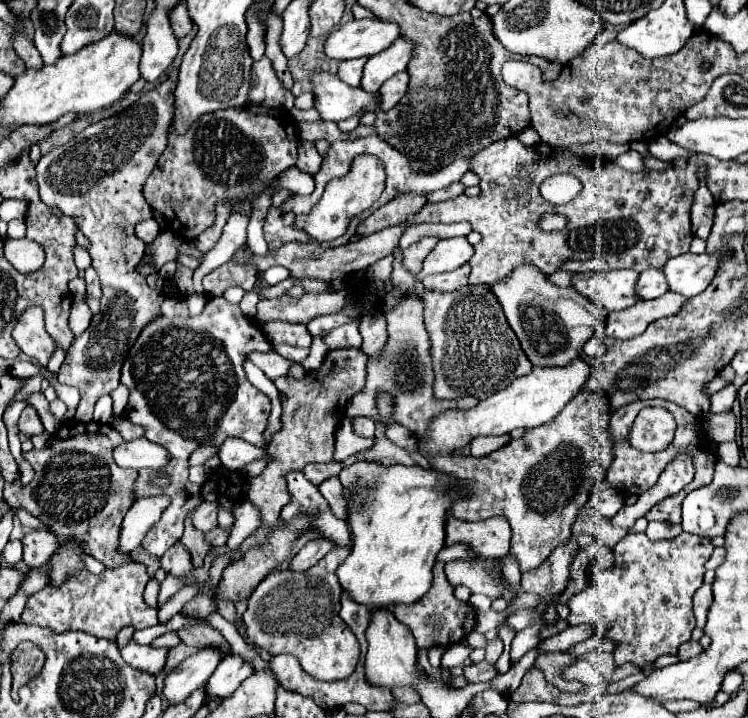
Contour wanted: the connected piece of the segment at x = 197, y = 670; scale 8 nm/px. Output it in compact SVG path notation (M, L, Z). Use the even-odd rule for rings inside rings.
M212 646L200 648L196 654L186 658L172 674L166 676L164 696L168 698L168 702L182 702L184 698L188 698L188 694L192 694L192 690L204 686L206 680L214 674L220 660L222 652Z

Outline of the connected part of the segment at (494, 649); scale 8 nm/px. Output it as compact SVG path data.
M496 636L494 640L490 640L488 642L488 646L486 646L486 660L490 662L490 664L496 664L496 660L500 658L500 654L502 654L502 650L504 650L504 646L502 646L502 640Z

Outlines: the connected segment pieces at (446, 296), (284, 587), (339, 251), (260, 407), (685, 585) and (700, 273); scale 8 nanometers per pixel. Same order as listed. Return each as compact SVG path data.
M486 284L464 286L454 292L424 290L422 300L434 366L432 388L438 400L456 400L464 396L486 400L532 370L532 362L520 348L516 334L508 326L500 304L492 298Z
M332 548L316 566L312 566L306 572L280 570L280 572L268 574L252 592L248 600L248 610L244 612L244 622L248 626L248 636L252 638L252 642L258 648L266 650L270 656L276 656L276 654L298 656L302 668L314 678L320 678L320 680L348 678L356 668L356 662L360 656L360 646L356 636L338 616L342 586L336 578L336 568L346 560L348 554L350 554L350 548Z
M398 224L398 226L390 226L388 230L380 230L376 234L370 234L366 238L351 241L345 245L338 246L338 248L322 248L316 242L310 244L298 244L298 242L288 242L288 246L282 246L280 250L268 252L266 256L254 256L249 260L249 264L254 266L258 272L264 272L270 266L278 264L284 266L292 272L294 278L322 278L322 280L332 280L337 278L340 274L352 274L358 270L366 270L370 268L374 262L378 262L384 256L394 254L394 248L400 242L400 236L406 232L408 224Z
M224 296L212 298L212 312L208 314L208 310L206 310L206 314L202 314L202 316L198 320L190 318L190 322L186 322L180 316L154 318L154 322L150 322L146 326L146 330L140 332L138 340L130 348L130 352L124 360L124 366L122 366L120 382L130 388L130 400L128 400L130 412L124 412L124 416L144 428L144 438L164 446L170 454L166 472L172 476L172 484L166 490L150 488L146 482L142 482L140 476L136 478L134 488L132 488L134 500L158 496L158 494L170 496L168 508L162 512L160 520L148 530L148 534L142 540L142 548L154 556L162 556L174 542L180 540L188 512L192 512L202 502L200 494L196 494L196 484L192 484L188 480L190 454L196 448L206 446L206 444L220 446L228 436L238 436L254 446L262 446L264 444L262 432L264 432L264 428L268 424L268 416L270 416L270 398L264 392L260 392L246 378L246 372L244 372L244 362L248 360L248 356L252 352L276 352L274 346L266 340L262 326L256 324L252 318L242 316L240 306L230 304Z
M638 532L626 534L614 546L614 552L618 562L608 570L594 572L586 590L568 602L572 610L568 622L594 624L598 626L594 631L597 637L612 638L616 642L614 660L618 666L626 662L644 666L662 654L676 654L678 646L688 642L696 628L692 596L702 586L704 564L710 560L714 544L688 532L658 542Z
M722 250L716 254L686 252L670 258L664 266L670 290L684 294L686 298L700 294L714 280L720 262L730 254L732 254L730 250Z

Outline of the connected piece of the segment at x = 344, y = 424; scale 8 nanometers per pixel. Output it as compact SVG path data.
M342 418L338 430L336 430L336 450L334 458L336 460L346 460L350 454L358 450L366 450L372 446L372 438L360 438L354 434L352 424L348 418Z

